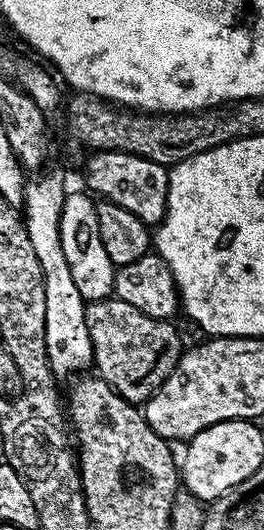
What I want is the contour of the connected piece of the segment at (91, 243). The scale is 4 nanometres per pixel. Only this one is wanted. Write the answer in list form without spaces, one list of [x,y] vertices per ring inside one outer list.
[[[72,190],[63,198],[61,225],[59,226],[61,249],[65,253],[65,261],[69,261],[69,273],[73,273],[73,282],[77,285],[81,297],[88,301],[106,299],[115,290],[117,268],[105,253],[104,242],[101,241],[96,200],[90,194],[80,191]]]

